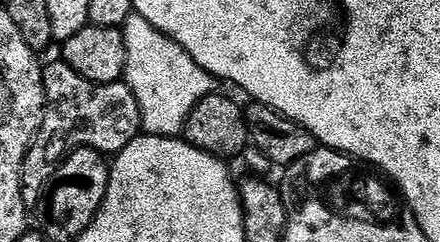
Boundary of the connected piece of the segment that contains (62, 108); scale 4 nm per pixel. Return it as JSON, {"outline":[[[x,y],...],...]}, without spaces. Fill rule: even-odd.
{"outline":[[[46,62],[41,72],[45,82],[45,116],[21,167],[21,196],[29,209],[36,208],[45,182],[69,152],[90,147],[106,157],[115,157],[143,131],[139,101],[135,101],[135,93],[131,93],[128,83],[87,81],[71,65],[56,62]]]}

